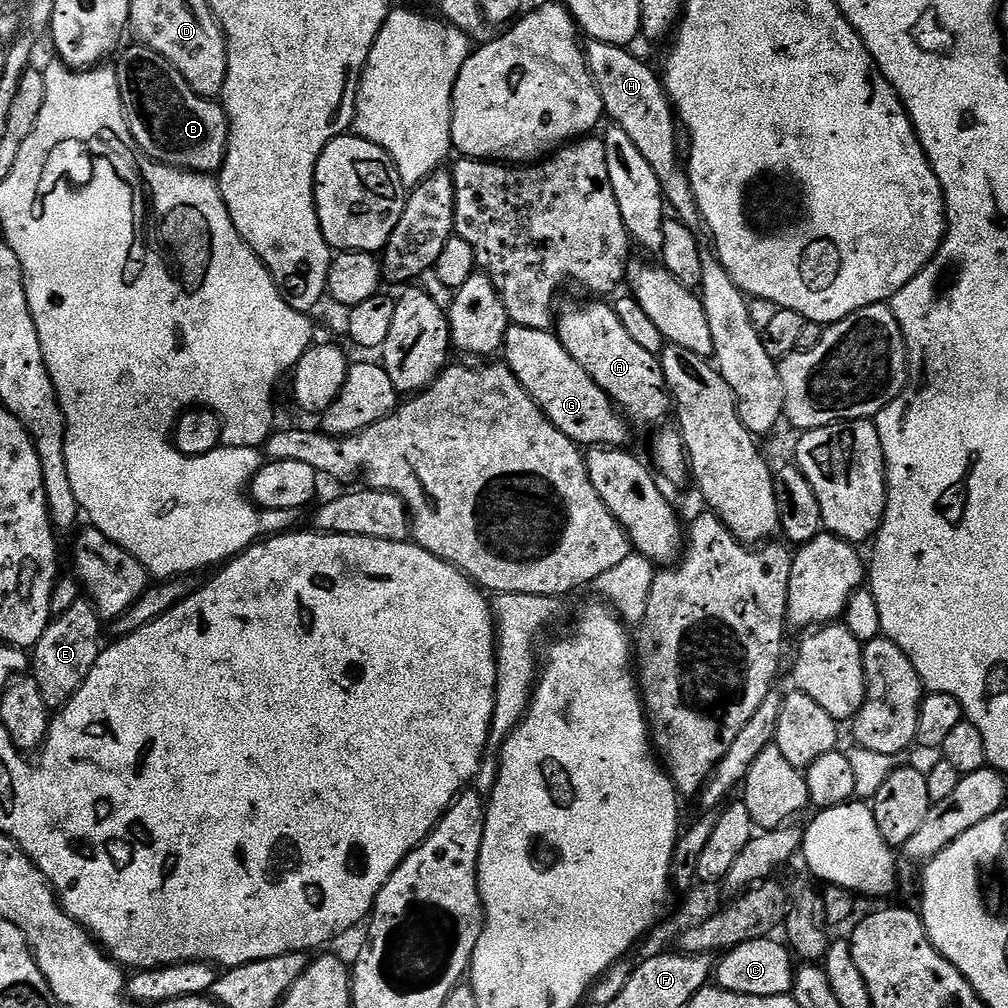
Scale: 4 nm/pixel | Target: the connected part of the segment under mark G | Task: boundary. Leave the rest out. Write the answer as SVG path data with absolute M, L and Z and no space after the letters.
M512 324L504 336L503 359L518 382L534 398L534 402L546 414L546 418L562 434L566 434L578 446L623 445L626 421L614 407L609 396L570 358L555 331L543 328L534 330Z

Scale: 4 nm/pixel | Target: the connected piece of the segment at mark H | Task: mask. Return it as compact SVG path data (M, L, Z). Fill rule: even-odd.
M588 40L583 49L590 74L598 86L603 115L607 119L609 116L615 127L626 130L626 135L634 141L634 146L638 146L642 158L650 162L650 170L658 174L665 205L676 211L673 212L675 219L681 220L691 232L703 233L704 215L696 201L677 136L678 117L657 69L655 72L646 61L628 52L632 50L618 44Z

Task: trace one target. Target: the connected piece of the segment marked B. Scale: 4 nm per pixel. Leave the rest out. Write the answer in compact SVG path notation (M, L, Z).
M139 42L133 45L119 53L120 61L115 61L114 67L128 129L137 148L145 156L171 168L219 173L228 153L228 116L223 103L199 96L158 50L150 50Z

